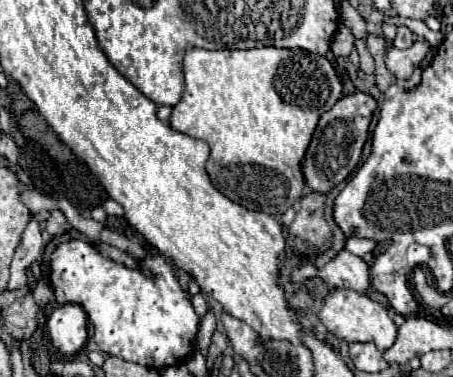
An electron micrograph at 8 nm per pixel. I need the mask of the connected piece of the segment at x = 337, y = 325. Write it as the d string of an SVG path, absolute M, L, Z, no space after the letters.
M338 287L330 289L324 299L324 305L318 311L318 319L332 335L336 335L338 339L344 339L348 343L354 343L354 341L374 343L380 351L386 351L396 341L398 327L390 319L388 309L354 289L338 289Z

